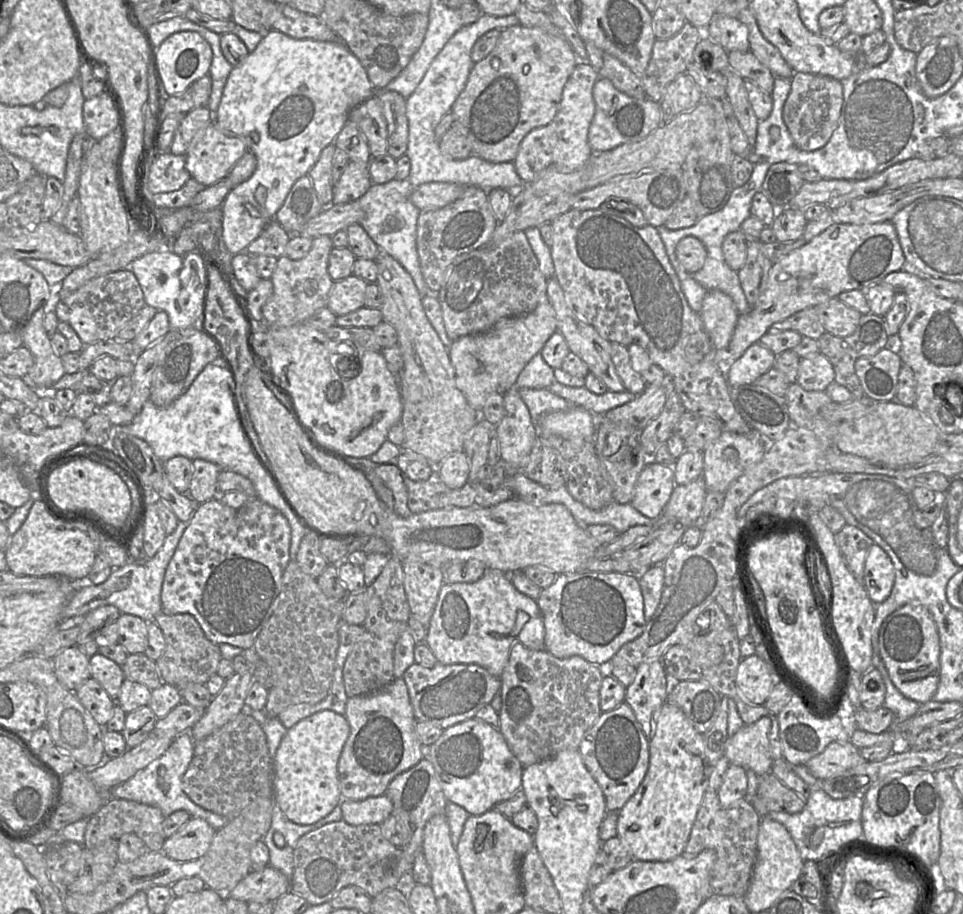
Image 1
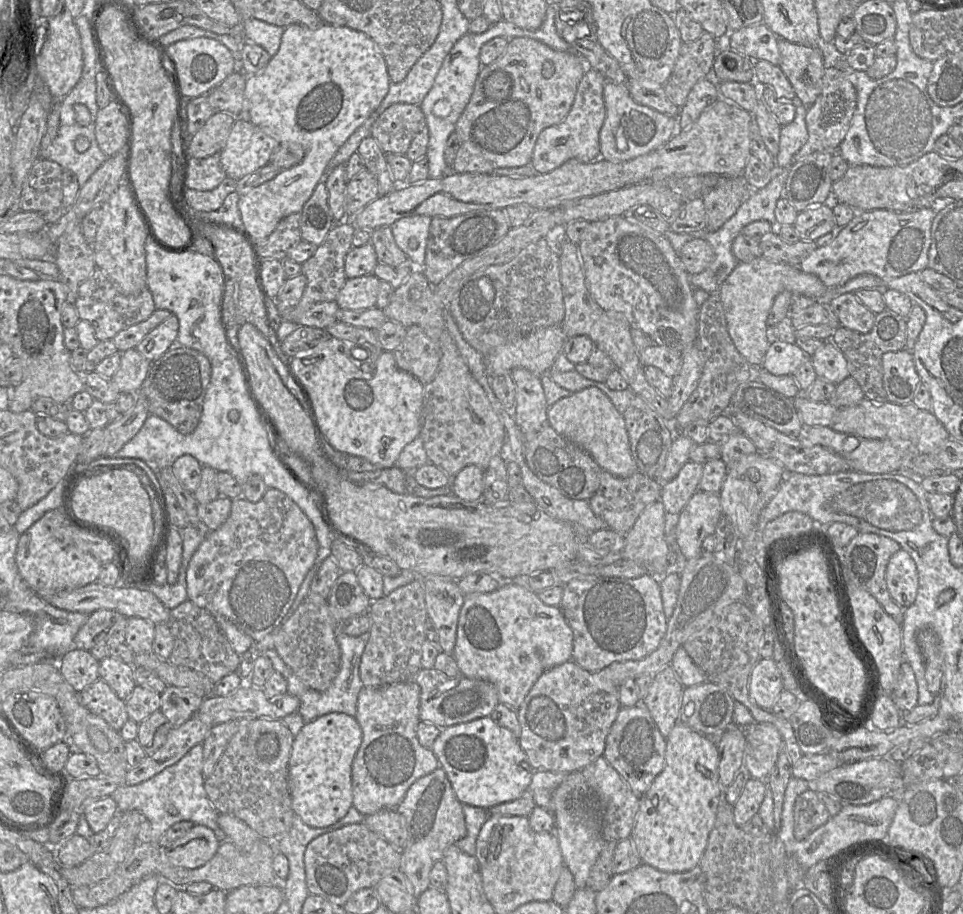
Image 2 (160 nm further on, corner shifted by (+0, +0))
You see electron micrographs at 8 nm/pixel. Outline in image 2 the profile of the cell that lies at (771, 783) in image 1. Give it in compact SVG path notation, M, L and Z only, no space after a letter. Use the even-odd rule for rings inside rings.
M806 790L800 794L794 804L795 837L806 839L816 828L825 824L831 815L817 792Z

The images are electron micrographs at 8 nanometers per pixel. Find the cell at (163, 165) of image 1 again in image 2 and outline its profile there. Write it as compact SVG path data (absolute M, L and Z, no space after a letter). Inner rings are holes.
M218 154L206 158L187 159L184 170L184 187L190 190L207 191L216 188L226 175Z

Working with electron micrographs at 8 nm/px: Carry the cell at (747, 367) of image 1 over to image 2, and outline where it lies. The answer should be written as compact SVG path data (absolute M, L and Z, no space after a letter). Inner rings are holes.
M774 341L771 342L761 367L774 375L793 375L807 360L811 360L811 357L797 344Z

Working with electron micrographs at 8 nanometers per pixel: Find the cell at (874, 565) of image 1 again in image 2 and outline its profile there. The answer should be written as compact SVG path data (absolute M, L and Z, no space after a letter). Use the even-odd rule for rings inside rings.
M900 549L894 553L886 568L886 582L888 590L902 608L911 606L919 587L917 566L908 552Z

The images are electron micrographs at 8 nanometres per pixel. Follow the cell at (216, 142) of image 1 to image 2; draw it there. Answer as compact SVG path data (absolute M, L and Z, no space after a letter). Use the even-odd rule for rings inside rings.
M236 119L224 148L218 153L226 178L240 180L242 177L268 165L271 155L280 145L280 142L264 129L246 119Z

